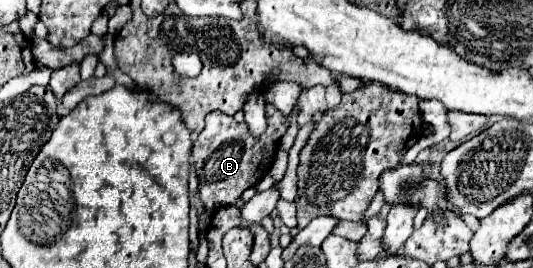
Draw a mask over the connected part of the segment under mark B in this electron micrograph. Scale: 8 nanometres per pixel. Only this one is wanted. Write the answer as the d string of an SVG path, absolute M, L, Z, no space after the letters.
M270 104L270 128L266 134L256 140L250 136L246 122L236 122L232 116L220 114L218 110L206 116L206 128L200 132L198 140L192 148L192 166L196 170L200 182L200 200L208 210L218 206L236 206L242 208L244 202L240 194L246 188L256 186L262 176L268 172L268 164L274 160L272 156L278 150L278 142L288 128L288 120Z

